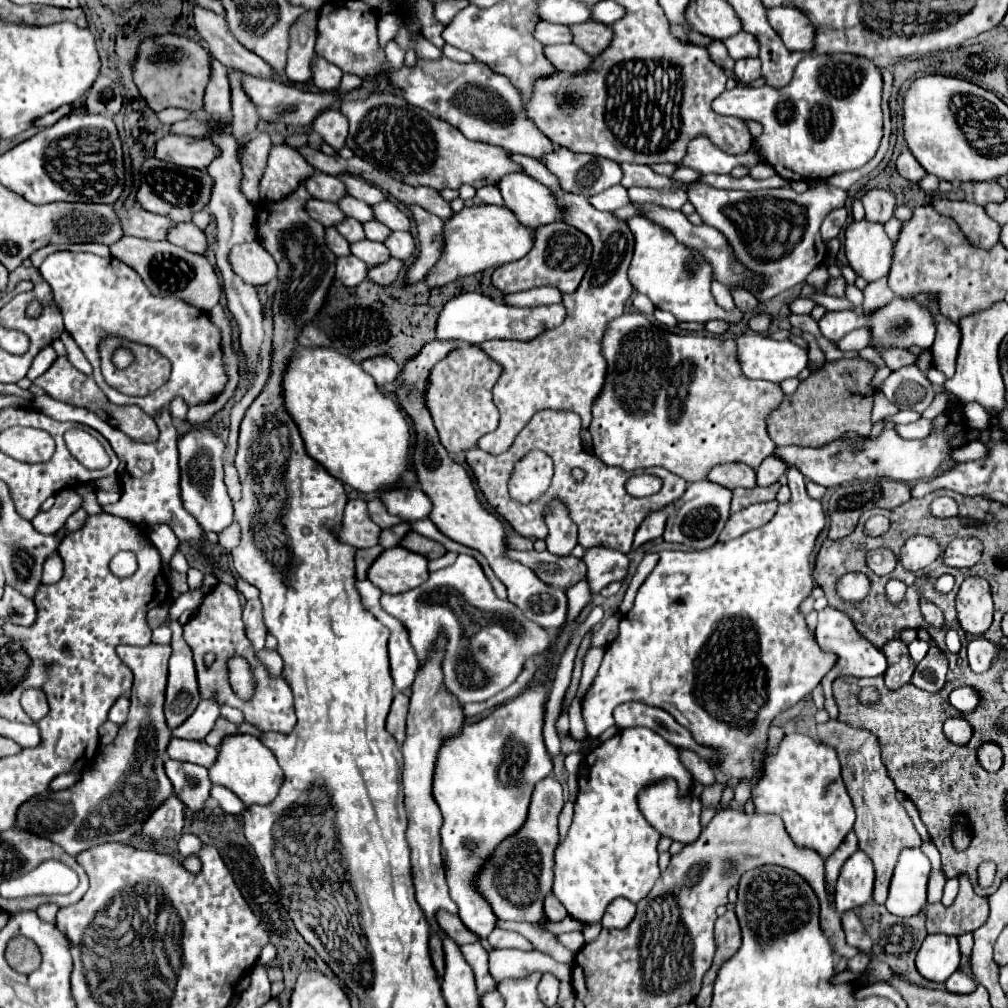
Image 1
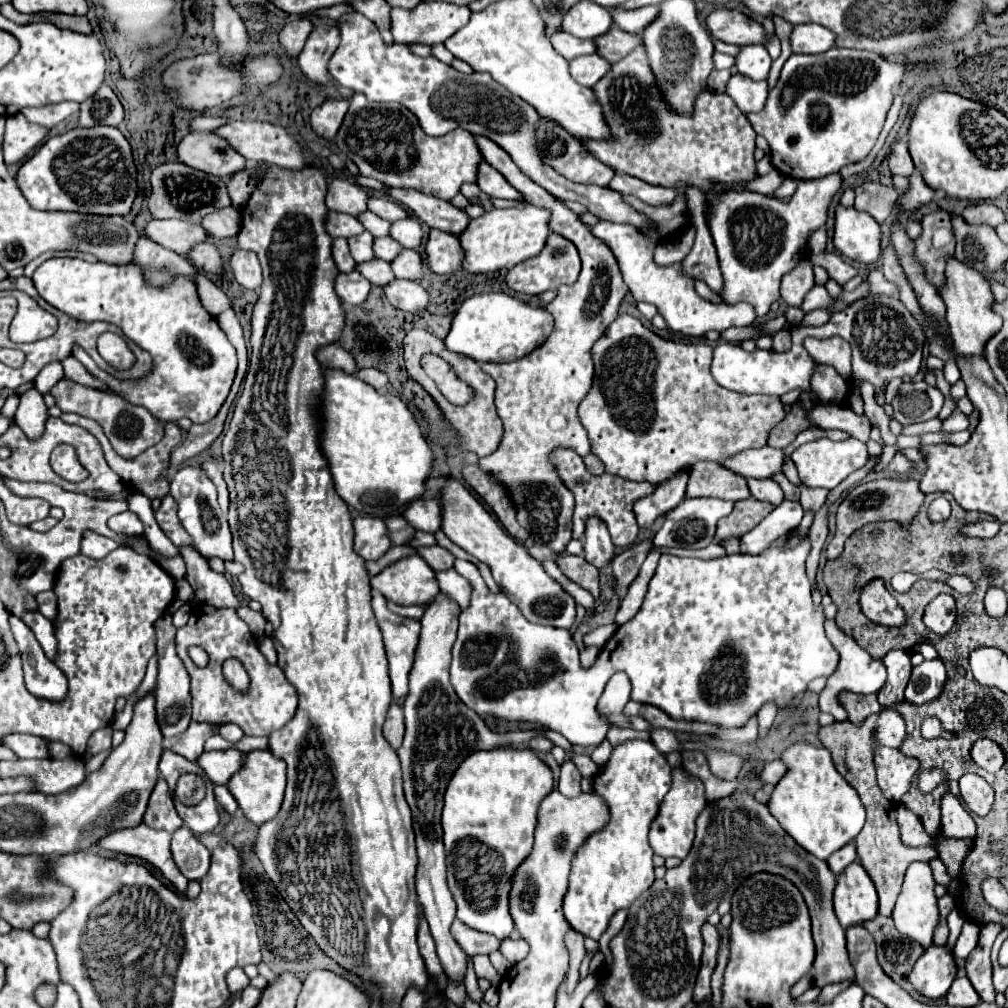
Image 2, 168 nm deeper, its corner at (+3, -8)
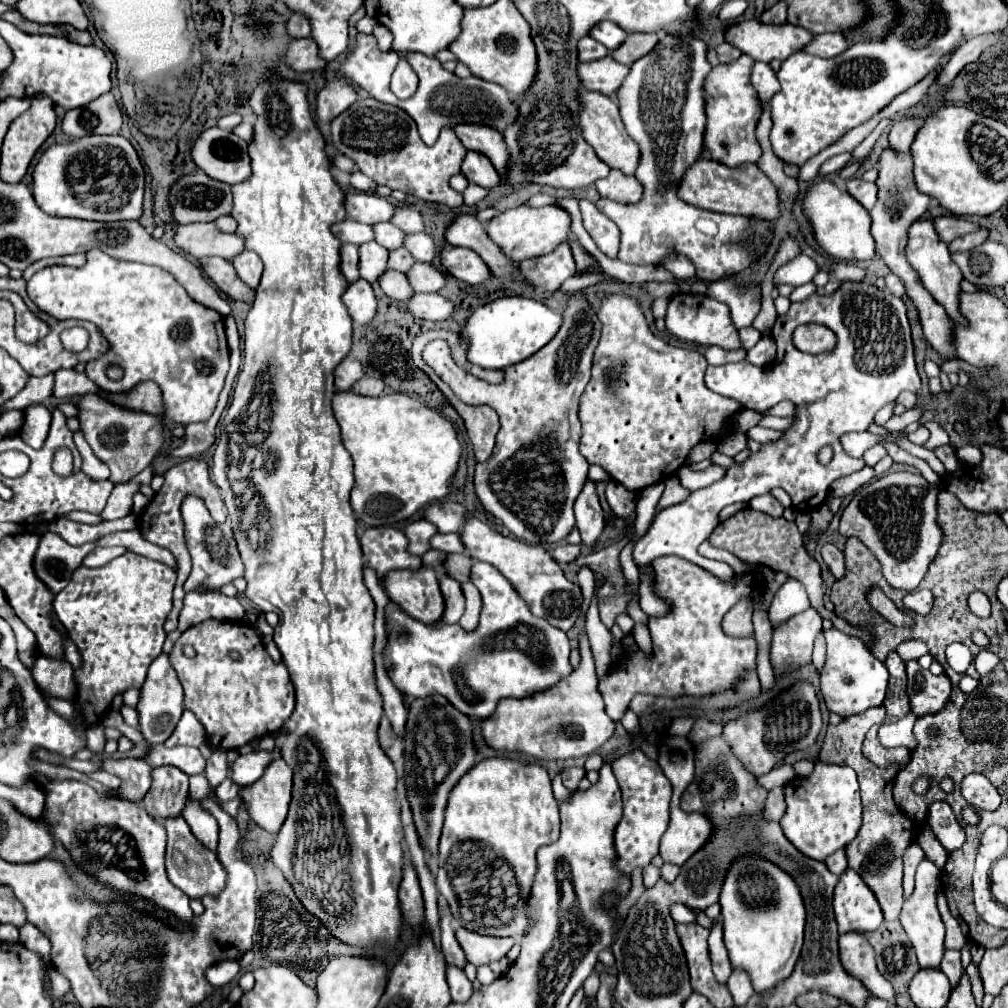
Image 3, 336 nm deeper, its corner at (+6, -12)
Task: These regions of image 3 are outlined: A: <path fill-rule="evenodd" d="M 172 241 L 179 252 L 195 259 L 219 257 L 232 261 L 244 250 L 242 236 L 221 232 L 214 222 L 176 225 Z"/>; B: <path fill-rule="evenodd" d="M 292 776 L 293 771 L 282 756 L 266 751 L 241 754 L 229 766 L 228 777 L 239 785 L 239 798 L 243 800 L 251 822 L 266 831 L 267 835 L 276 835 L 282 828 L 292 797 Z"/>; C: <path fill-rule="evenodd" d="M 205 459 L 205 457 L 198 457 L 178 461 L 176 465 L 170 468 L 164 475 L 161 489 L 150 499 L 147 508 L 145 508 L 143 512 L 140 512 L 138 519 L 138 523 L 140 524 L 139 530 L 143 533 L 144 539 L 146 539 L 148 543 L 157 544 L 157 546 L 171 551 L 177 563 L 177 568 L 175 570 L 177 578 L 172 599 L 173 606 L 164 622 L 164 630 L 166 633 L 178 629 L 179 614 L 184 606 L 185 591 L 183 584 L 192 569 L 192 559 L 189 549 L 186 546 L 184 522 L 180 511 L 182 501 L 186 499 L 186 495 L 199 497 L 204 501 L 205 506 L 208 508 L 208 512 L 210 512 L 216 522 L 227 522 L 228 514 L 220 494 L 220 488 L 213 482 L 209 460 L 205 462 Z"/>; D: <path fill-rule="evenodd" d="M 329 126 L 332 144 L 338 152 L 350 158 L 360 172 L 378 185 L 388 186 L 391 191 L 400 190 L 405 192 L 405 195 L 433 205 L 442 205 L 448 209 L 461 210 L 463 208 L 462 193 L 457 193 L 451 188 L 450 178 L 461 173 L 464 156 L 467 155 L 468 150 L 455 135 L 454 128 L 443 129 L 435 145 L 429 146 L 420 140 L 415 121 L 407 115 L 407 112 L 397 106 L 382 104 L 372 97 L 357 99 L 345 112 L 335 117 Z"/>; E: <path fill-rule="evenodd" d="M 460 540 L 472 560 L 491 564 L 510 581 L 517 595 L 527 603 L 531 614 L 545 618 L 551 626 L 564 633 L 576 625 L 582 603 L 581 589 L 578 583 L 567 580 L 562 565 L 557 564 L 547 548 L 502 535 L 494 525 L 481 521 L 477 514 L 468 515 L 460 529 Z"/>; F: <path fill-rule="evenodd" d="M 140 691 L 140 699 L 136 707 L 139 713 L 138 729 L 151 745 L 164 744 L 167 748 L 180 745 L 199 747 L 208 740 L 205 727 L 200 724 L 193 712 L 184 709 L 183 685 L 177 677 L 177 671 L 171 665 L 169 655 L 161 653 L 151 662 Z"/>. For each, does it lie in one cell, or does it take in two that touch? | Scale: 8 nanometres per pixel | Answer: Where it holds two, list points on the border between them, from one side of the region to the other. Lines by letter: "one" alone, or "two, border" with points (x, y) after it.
A: one
B: two, border (275, 755), (260, 776), (252, 783), (240, 787)
C: one
D: one
E: one
F: two, border (184, 709), (171, 735), (164, 743)

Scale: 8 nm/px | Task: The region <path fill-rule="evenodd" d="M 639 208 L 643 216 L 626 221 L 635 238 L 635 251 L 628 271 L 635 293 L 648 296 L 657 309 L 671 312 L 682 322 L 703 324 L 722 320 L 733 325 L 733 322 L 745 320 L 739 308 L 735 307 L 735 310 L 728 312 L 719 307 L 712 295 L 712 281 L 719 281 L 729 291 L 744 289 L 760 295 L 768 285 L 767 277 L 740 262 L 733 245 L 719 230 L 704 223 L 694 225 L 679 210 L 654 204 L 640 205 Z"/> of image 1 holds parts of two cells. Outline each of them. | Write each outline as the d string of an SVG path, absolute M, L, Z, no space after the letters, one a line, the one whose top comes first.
M654 204L640 205L639 208L643 212L643 216L652 222L660 224L661 227L666 228L673 233L675 239L682 244L689 245L691 248L698 249L706 260L712 264L714 279L719 281L723 286L727 287L729 291L735 289L744 289L751 294L760 295L768 285L767 277L763 274L753 271L745 266L745 263L740 262L740 257L736 255L733 245L725 238L725 235L719 230L707 226L704 223L694 225L690 219L686 217L681 211L675 211L667 208L662 208Z
M635 217L626 221L635 238L635 251L628 271L628 278L634 286L635 293L648 296L659 310L671 312L682 322L707 323L722 320L733 322L745 320L745 316L735 307L728 312L720 308L712 295L714 273L712 264L701 255L698 249L682 244L674 238L673 233L646 217Z

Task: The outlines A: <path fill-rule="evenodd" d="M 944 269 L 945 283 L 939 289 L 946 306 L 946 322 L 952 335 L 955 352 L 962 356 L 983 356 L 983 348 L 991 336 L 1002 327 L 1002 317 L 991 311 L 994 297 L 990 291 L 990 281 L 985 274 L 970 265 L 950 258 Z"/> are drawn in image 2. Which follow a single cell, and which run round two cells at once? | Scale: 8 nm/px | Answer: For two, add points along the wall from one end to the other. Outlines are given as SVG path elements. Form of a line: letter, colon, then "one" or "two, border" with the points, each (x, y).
A: one

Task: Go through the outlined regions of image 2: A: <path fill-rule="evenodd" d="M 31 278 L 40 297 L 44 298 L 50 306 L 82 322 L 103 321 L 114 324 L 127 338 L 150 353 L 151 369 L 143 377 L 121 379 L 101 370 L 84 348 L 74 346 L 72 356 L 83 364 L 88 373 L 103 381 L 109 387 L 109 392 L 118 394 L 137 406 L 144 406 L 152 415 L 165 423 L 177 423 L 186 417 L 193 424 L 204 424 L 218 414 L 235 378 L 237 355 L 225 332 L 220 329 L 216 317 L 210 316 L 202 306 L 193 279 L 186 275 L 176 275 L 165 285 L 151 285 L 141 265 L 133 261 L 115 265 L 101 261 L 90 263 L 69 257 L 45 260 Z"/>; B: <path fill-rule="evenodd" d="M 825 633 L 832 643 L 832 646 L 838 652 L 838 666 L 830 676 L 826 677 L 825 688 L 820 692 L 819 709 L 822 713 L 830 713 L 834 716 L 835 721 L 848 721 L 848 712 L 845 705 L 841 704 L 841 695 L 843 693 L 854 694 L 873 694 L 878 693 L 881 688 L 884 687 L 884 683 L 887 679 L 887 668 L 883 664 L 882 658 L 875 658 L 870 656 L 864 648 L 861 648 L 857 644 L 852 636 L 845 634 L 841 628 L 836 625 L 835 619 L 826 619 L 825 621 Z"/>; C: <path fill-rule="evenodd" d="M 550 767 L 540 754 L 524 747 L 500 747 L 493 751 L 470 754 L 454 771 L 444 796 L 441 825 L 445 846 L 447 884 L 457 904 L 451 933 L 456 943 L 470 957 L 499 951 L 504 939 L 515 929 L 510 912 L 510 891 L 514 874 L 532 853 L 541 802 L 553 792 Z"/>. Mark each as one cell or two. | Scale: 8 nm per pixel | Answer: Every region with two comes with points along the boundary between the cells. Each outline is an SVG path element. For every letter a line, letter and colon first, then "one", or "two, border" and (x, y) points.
A: one
B: one
C: two, border (455, 919), (459, 919), (480, 931), (492, 933), (502, 940)

